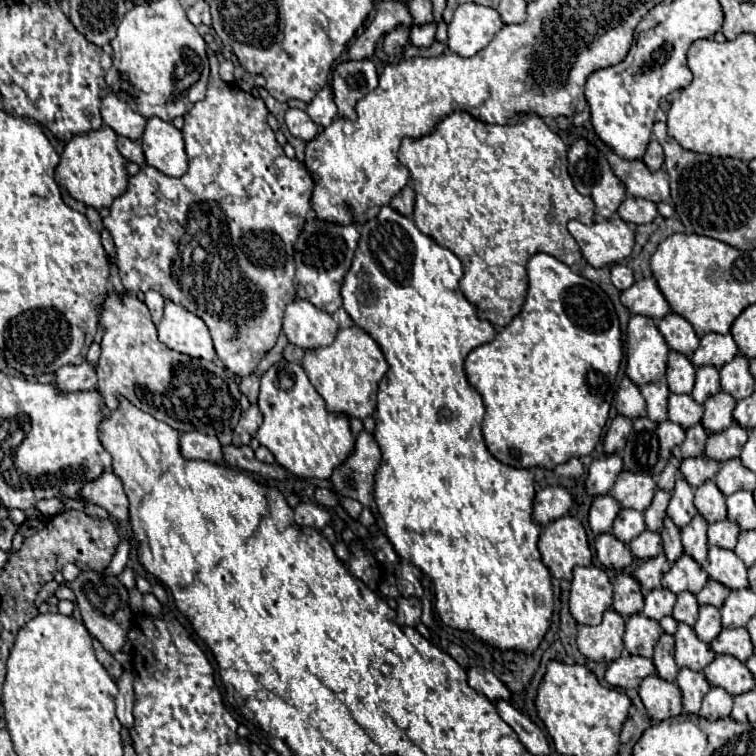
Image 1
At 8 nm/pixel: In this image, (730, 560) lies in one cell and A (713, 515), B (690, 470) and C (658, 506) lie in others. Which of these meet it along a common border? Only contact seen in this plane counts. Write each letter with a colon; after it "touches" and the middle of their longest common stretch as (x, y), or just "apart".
A: apart
B: apart
C: apart

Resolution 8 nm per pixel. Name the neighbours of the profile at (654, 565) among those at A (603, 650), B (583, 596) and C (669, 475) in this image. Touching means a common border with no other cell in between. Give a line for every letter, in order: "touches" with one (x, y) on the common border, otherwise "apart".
A: apart
B: apart
C: apart

